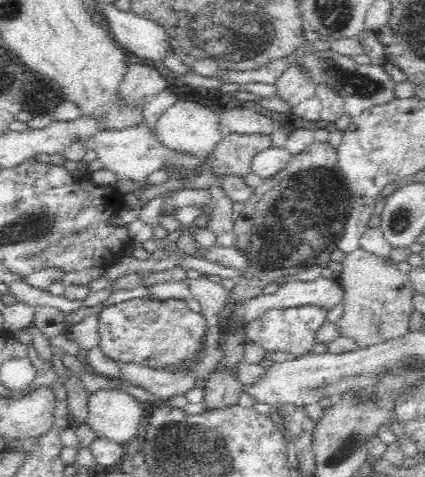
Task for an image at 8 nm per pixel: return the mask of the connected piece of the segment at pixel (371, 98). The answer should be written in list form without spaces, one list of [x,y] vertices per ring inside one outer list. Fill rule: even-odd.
[[[308,45],[295,57],[309,69],[309,75],[315,83],[317,81],[327,81],[337,89],[337,93],[343,97],[345,113],[349,114],[351,118],[355,118],[361,110],[365,110],[369,106],[385,104],[395,98],[395,82],[386,73],[385,67],[371,64],[359,65],[349,56],[342,56],[328,48],[319,52],[312,47],[313,45]]]

